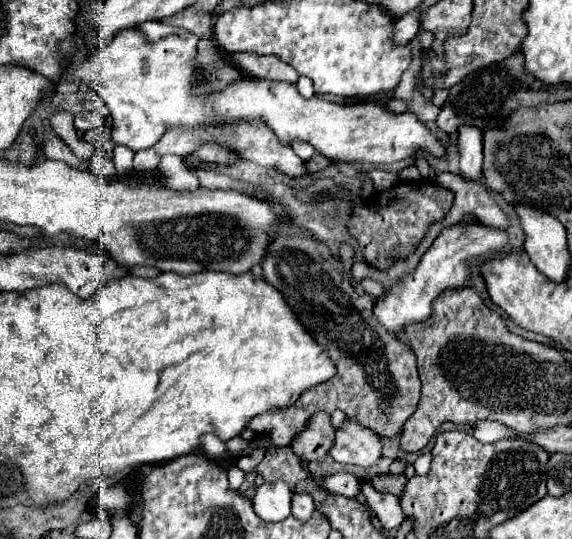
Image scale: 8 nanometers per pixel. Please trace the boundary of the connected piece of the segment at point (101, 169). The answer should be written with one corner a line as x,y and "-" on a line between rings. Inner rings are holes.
95,152
95,154
91,156
91,168
89,168
89,170
93,172
93,174
105,178
113,178
113,176
115,176
115,166
113,166
113,162
107,160
107,158
101,158
99,152

